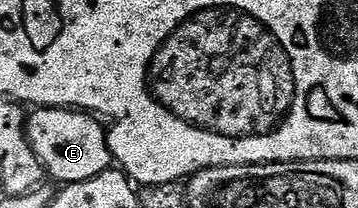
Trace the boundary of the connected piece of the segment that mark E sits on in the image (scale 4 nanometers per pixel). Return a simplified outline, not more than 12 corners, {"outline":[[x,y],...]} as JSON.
{"outline":[[62,106],[27,115],[30,148],[56,184],[113,165],[91,113]]}

